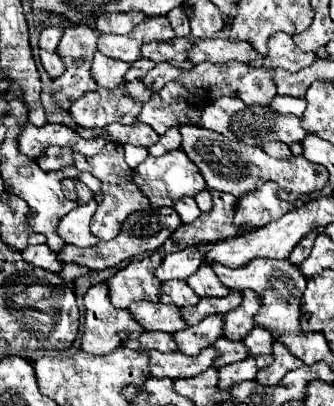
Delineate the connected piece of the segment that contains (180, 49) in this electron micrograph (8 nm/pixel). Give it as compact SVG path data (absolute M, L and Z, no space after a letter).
M187 37L173 39L173 41L153 41L153 43L143 43L141 45L141 55L151 59L151 61L155 61L155 63L161 63L161 61L183 61L183 65L177 65L177 67L191 69L193 65L185 57L185 51L191 45L193 45L193 41L187 39Z

